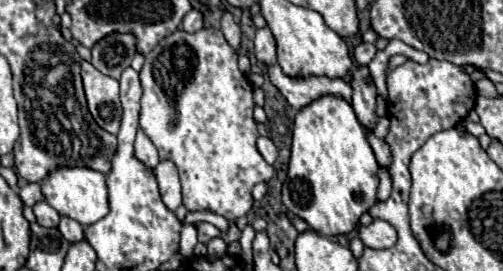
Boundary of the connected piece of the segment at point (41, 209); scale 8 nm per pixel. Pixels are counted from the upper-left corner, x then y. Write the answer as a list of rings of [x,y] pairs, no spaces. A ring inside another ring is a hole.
[[[44,200],[34,204],[34,214],[36,214],[38,224],[46,226],[46,228],[54,228],[60,222],[60,214],[48,202],[44,202]]]

